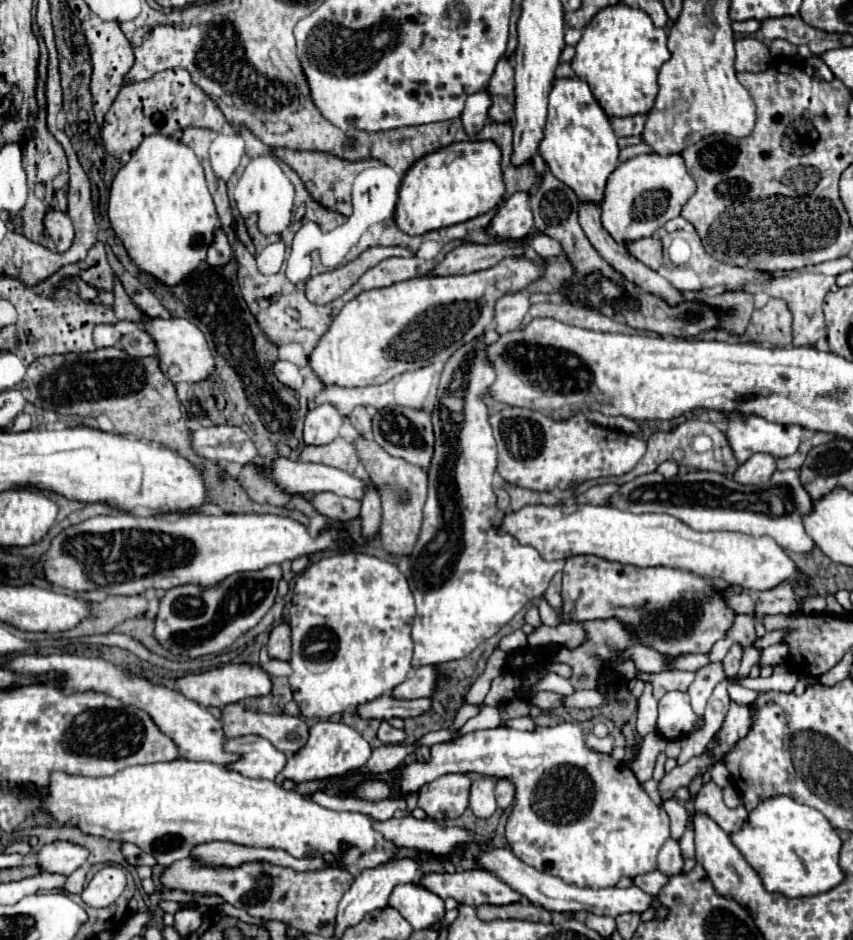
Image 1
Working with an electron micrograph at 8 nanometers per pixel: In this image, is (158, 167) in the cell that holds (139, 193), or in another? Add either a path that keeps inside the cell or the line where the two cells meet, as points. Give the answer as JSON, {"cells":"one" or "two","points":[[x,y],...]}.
{"cells":"one","points":[[149,182]]}

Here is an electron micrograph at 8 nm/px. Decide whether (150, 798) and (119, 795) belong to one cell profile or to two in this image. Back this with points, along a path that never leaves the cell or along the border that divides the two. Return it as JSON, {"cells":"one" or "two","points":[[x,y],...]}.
{"cells":"one","points":[[135,805]]}

